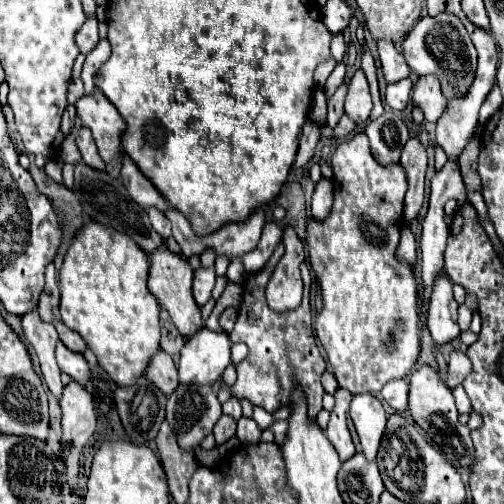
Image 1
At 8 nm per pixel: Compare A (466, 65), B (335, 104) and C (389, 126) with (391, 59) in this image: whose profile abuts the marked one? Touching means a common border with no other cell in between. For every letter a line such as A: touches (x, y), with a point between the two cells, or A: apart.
A: touches (404, 59)
B: apart
C: apart

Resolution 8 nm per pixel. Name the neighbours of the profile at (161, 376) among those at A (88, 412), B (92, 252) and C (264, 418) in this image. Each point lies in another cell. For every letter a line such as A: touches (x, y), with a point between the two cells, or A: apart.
A: apart
B: touches (149, 360)
C: apart

